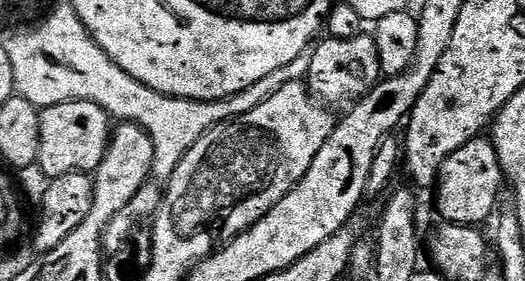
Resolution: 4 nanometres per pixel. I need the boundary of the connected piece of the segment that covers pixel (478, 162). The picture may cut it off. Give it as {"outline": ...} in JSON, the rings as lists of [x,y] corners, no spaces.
{"outline":[[[480,138],[465,142],[457,154],[449,154],[439,167],[437,193],[439,192],[439,212],[449,224],[469,224],[483,226],[487,219],[494,217],[500,203],[499,191],[505,188],[503,167],[499,165],[497,150],[490,139]]]}

